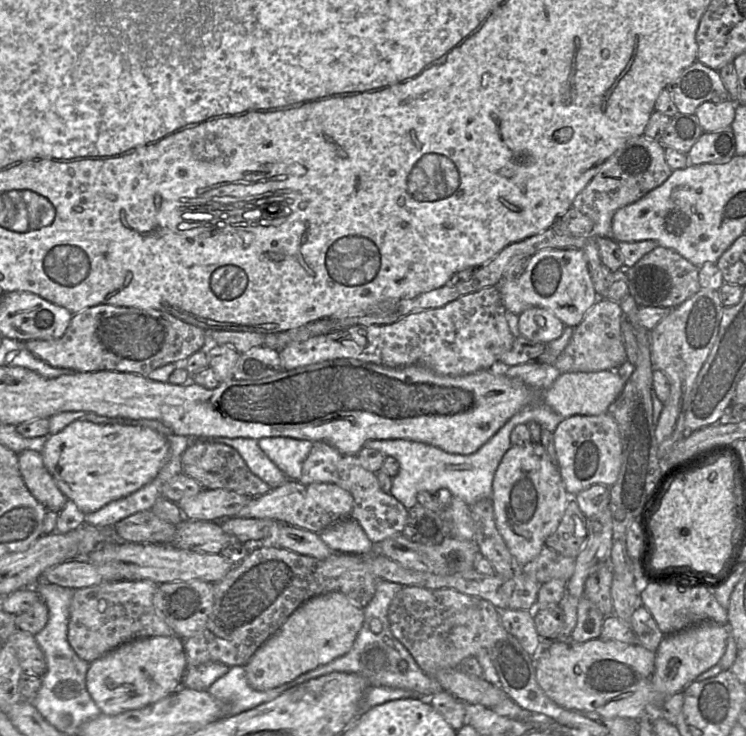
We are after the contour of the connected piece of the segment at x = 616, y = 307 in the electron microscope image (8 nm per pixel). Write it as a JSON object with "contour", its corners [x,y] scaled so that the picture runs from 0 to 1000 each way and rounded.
{"contour":[[[802,405],[782,435],[768,444],[767,458],[741,496],[751,507],[826,503],[840,490],[834,436],[835,424],[828,410]]]}

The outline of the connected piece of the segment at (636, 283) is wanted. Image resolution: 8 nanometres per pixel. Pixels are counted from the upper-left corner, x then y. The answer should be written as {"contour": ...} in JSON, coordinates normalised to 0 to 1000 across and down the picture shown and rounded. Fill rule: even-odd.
{"contour":[[[879,336],[838,368],[843,399],[857,416],[905,418],[940,393],[937,363],[894,336]]]}

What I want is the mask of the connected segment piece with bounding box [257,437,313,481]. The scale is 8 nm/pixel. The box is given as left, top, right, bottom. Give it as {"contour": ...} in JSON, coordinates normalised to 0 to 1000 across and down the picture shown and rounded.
{"contour":[[[353,594],[345,602],[386,651],[401,654],[406,628],[416,615],[420,601],[389,594]]]}

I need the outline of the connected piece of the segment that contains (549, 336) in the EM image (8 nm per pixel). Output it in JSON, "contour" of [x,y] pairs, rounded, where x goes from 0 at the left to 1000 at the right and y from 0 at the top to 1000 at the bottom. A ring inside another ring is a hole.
{"contour":[[[713,417],[694,428],[697,457],[714,465],[736,466],[749,459],[757,440],[735,420]]]}

